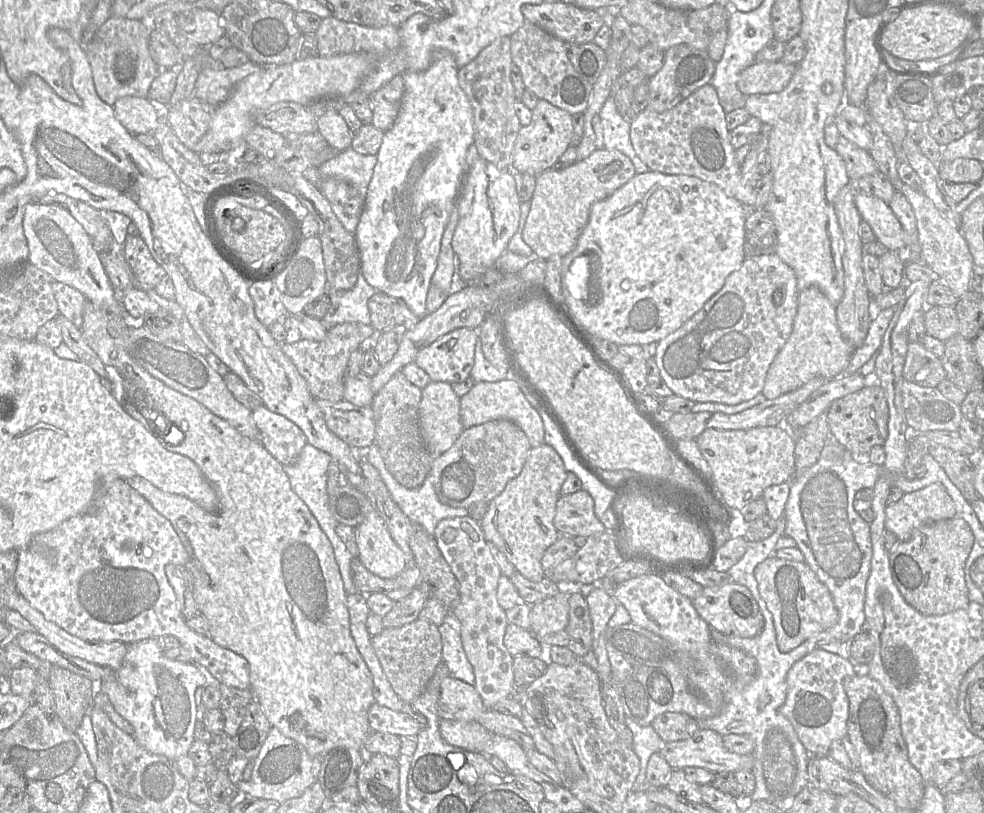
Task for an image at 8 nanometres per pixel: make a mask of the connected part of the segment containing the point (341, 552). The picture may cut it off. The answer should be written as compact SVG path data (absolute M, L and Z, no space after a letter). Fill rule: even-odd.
M306 443L299 457L294 463L282 466L284 472L288 476L292 490L307 505L310 512L317 520L320 528L330 541L346 593L354 594L358 593L358 591L353 584L350 563L355 557L347 550L343 541L336 534L335 529L339 523L336 521L329 508L329 496L327 493L327 471L330 461L331 456L329 454L313 447L309 443Z

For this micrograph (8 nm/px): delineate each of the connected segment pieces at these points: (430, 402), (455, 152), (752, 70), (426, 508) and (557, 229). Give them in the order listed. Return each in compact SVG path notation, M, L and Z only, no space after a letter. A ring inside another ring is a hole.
M430 382L422 389L419 425L425 448L432 458L447 451L464 427L460 418L460 397L447 382Z
M436 49L425 71L406 70L401 74L404 94L399 112L392 127L384 133L364 209L354 234L360 257L360 272L367 283L377 292L403 300L419 318L426 314L427 293L437 267L442 236L467 174L468 148L474 143L473 110L460 87L458 69L449 51Z
M754 62L744 69L737 87L745 95L770 94L782 91L790 82L797 65L776 62Z
M375 443L364 451L364 457L378 470L393 500L411 523L428 534L434 536L437 524L443 519L469 516L468 509L450 507L439 501L429 474L418 488L408 489L400 485L386 469Z
M596 149L586 159L564 169L541 172L536 177L523 240L539 259L547 260L553 255L564 257L575 248L593 204L612 195L635 175L635 167L625 154L606 149Z

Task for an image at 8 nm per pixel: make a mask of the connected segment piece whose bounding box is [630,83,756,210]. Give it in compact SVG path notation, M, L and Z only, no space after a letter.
M710 83L667 111L645 108L630 122L630 140L636 154L651 171L694 176L714 183L752 210L756 201L755 187L745 184L742 178L741 165L736 161L735 149L730 143L725 111Z

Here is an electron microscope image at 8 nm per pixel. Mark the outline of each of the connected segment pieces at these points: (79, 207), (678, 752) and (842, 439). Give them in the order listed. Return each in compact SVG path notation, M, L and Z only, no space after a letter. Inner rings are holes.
M58 192L47 193L39 198L38 202L66 209L82 225L91 240L104 244L105 249L114 251L120 261L129 266L124 259L122 245L116 244L113 241L109 226L102 218L99 210L84 201Z
M701 728L689 739L666 743L658 753L672 769L677 770L700 767L714 774L735 773L739 770L752 771L753 756L728 751L722 737L716 731Z
M875 381L836 399L827 411L830 437L836 438L854 456L867 456L875 445L884 445L888 435L889 409L884 389Z

